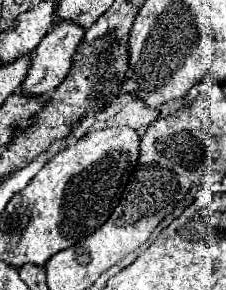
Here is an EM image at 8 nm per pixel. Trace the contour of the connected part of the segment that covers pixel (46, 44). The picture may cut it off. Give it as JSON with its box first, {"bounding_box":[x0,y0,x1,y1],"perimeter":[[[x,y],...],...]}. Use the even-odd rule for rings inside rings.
{"bounding_box":[21,20,87,96],"perimeter":[[[59,20],[59,22],[55,22],[53,30],[47,32],[47,36],[31,52],[31,68],[27,72],[27,78],[25,78],[23,86],[21,86],[23,92],[41,96],[41,94],[47,94],[49,90],[55,90],[65,80],[65,76],[69,74],[71,64],[73,64],[73,56],[77,54],[77,48],[83,42],[85,32],[87,30],[81,24],[75,24],[73,20]]]}

